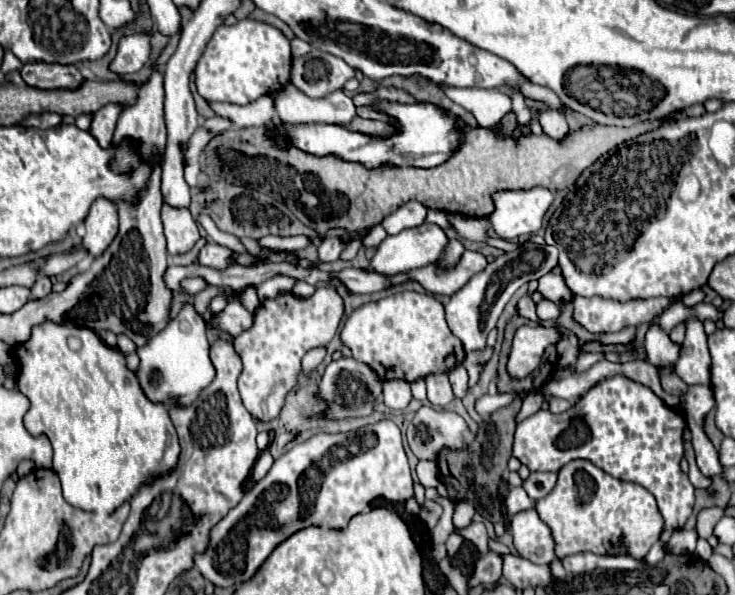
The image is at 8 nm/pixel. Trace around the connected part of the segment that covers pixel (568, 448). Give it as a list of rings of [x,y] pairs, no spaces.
[[[615,375],[605,379],[597,387],[589,389],[581,401],[577,401],[569,411],[553,415],[551,411],[537,411],[531,417],[523,419],[515,429],[513,441],[513,457],[517,457],[529,471],[559,471],[573,459],[589,459],[597,467],[605,469],[609,475],[633,481],[651,491],[657,499],[657,505],[665,519],[665,531],[661,541],[667,543],[675,529],[681,529],[689,519],[695,503],[695,487],[691,485],[687,473],[681,471],[679,461],[683,457],[683,439],[681,433],[685,429],[683,413],[669,409],[649,387],[635,383],[623,375]]]

